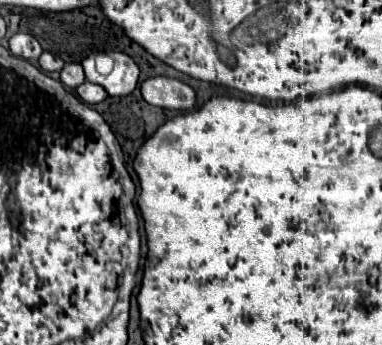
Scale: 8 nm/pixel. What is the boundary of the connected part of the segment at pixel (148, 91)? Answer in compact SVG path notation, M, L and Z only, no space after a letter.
M165 76L145 80L141 86L141 94L143 100L149 102L151 106L159 106L167 110L187 112L193 110L197 104L197 96L191 86L187 86L181 80L173 80Z

